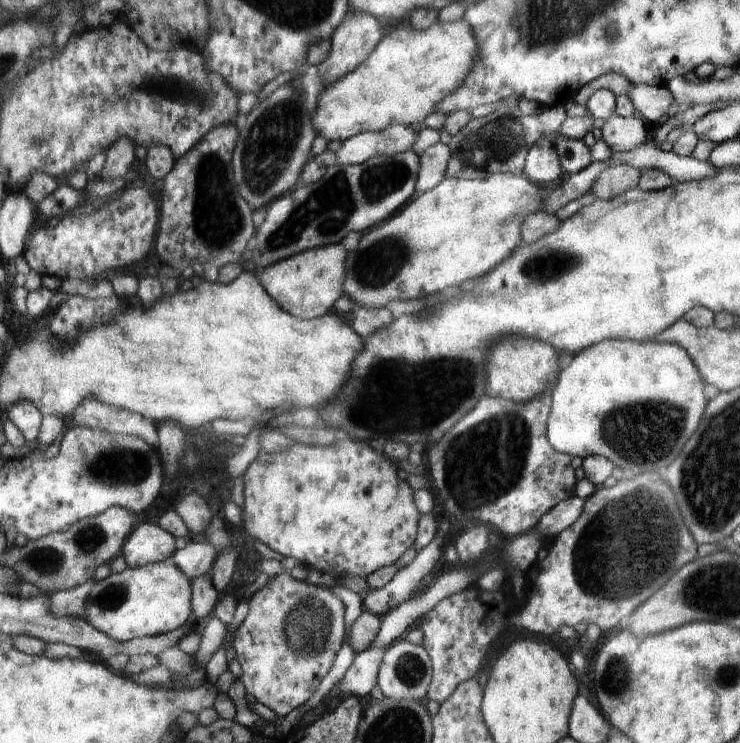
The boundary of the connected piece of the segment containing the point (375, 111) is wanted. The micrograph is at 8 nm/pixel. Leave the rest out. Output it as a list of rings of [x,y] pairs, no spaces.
[[[466,20],[436,22],[436,26],[426,30],[410,26],[394,28],[390,34],[384,35],[362,65],[321,92],[313,125],[324,138],[345,141],[366,131],[380,132],[392,125],[410,127],[411,124],[422,123],[428,115],[439,110],[444,98],[466,81],[481,49],[476,40],[479,39],[474,36],[472,25]]]

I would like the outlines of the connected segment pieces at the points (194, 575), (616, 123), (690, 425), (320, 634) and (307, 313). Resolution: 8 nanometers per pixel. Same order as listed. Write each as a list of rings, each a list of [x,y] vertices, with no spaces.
[[[208,541],[193,542],[178,549],[172,561],[175,562],[194,582],[199,576],[205,576],[214,566],[218,551]]]
[[[614,114],[607,119],[601,130],[602,140],[612,152],[635,149],[650,139],[650,131],[644,127],[639,115],[623,117]]]
[[[606,339],[574,354],[559,370],[551,394],[553,401],[547,437],[561,453],[580,458],[606,457],[616,466],[630,468],[640,474],[658,472],[674,462],[698,428],[707,408],[705,386],[706,382],[694,360],[684,347],[676,343]]]
[[[289,570],[274,576],[272,582],[254,593],[249,600],[250,611],[233,633],[231,644],[236,649],[235,659],[242,667],[242,680],[247,695],[285,716],[306,705],[320,681],[332,668],[335,656],[344,642],[346,614],[351,610],[338,598],[332,588],[297,581]]]
[[[341,243],[320,248],[306,249],[294,256],[273,262],[261,271],[260,282],[267,293],[285,311],[301,319],[313,319],[331,312],[334,302],[342,296],[342,284],[346,281],[347,251]]]

